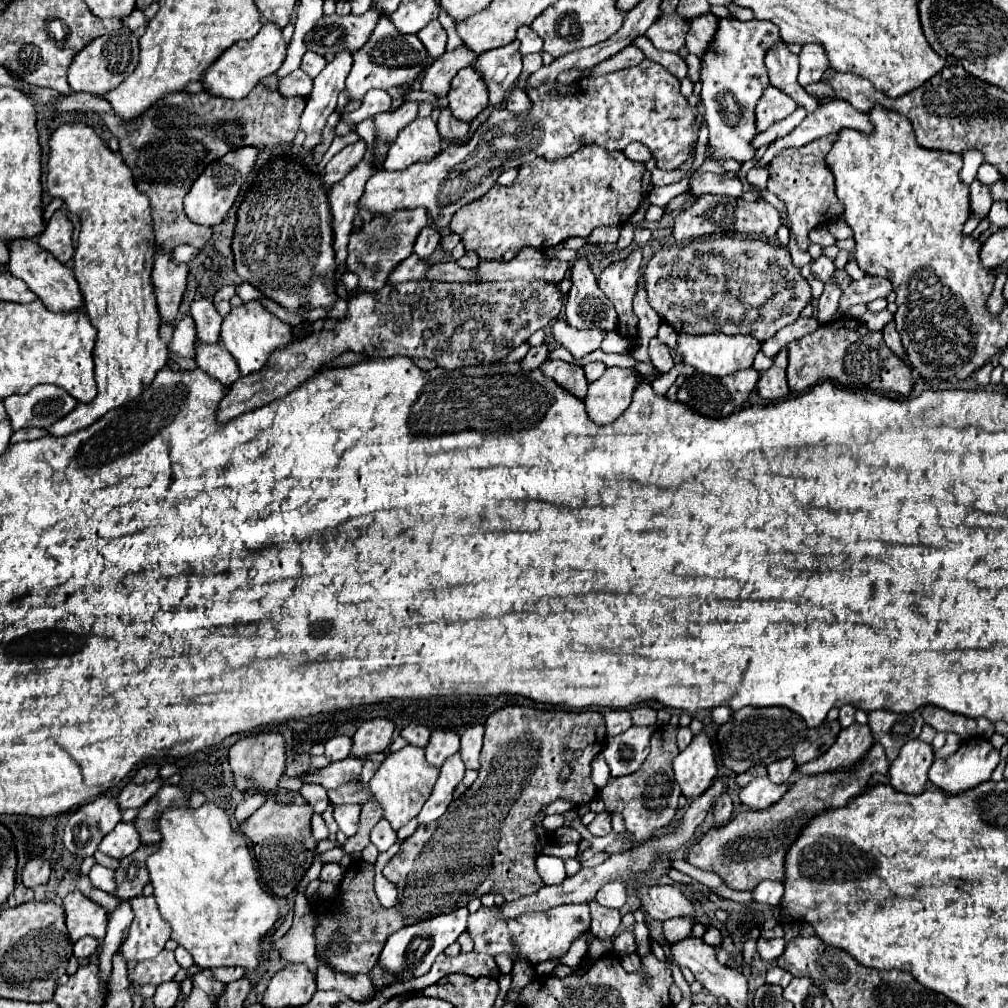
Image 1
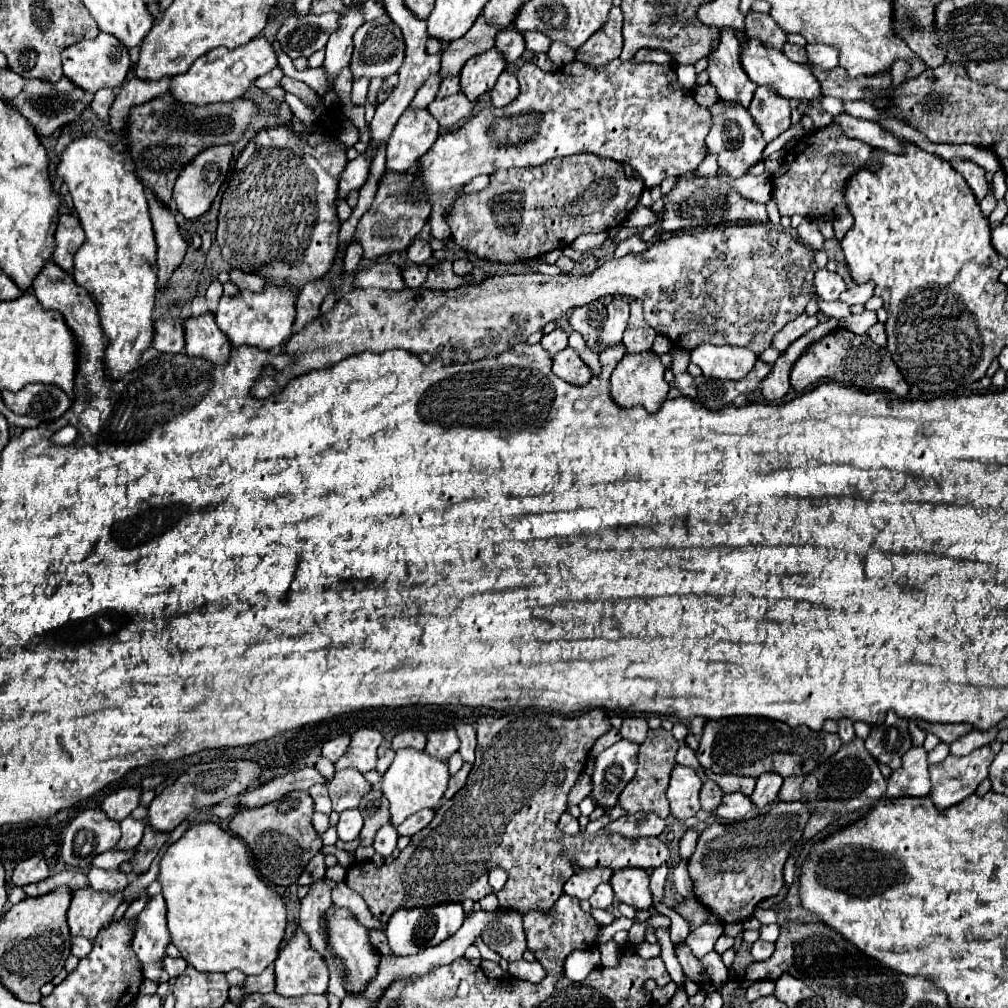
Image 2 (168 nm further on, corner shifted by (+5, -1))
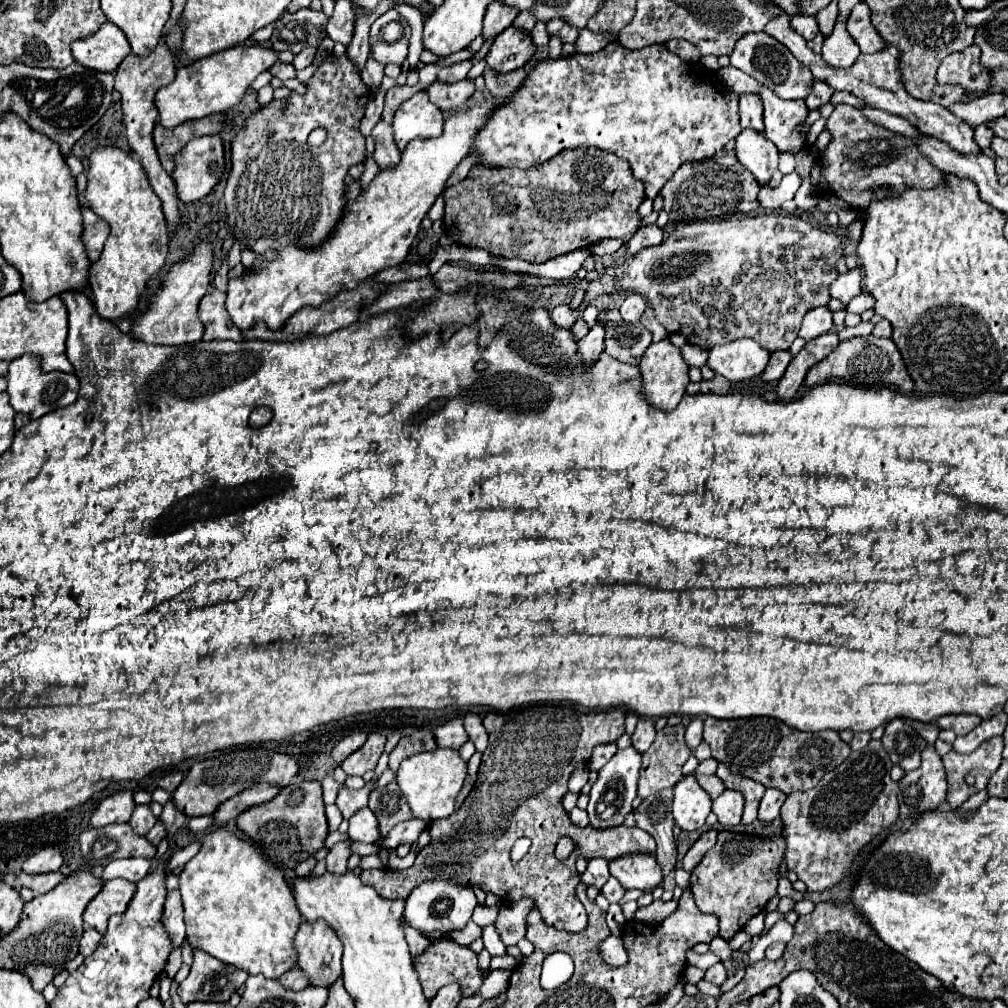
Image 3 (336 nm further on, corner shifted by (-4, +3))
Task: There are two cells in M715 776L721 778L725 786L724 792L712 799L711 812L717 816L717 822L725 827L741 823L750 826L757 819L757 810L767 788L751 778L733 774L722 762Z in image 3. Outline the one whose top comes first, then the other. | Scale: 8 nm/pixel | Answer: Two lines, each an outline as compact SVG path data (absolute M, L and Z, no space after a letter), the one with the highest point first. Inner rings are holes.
M722 762L718 764L715 776L721 778L725 789L738 791L744 797L741 823L744 826L750 826L757 819L757 810L767 788L751 778L733 774Z
M725 789L720 796L712 799L711 812L717 816L717 822L725 827L741 824L744 809L744 797L734 790Z

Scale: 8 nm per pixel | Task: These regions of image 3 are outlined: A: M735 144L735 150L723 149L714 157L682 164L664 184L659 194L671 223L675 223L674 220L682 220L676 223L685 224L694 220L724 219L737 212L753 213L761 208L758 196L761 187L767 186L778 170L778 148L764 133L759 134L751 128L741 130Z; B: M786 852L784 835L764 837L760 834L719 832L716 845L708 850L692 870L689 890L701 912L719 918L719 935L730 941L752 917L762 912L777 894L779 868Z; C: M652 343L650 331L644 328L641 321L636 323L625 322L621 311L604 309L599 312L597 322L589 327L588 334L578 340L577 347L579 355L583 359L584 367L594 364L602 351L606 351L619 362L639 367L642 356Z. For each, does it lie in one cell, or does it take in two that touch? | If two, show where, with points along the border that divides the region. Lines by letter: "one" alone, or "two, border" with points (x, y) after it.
A: two, border (735, 150), (734, 154), (737, 161), (753, 176), (760, 187)
B: one
C: two, border (597, 321), (599, 320), (604, 328), (605, 350)

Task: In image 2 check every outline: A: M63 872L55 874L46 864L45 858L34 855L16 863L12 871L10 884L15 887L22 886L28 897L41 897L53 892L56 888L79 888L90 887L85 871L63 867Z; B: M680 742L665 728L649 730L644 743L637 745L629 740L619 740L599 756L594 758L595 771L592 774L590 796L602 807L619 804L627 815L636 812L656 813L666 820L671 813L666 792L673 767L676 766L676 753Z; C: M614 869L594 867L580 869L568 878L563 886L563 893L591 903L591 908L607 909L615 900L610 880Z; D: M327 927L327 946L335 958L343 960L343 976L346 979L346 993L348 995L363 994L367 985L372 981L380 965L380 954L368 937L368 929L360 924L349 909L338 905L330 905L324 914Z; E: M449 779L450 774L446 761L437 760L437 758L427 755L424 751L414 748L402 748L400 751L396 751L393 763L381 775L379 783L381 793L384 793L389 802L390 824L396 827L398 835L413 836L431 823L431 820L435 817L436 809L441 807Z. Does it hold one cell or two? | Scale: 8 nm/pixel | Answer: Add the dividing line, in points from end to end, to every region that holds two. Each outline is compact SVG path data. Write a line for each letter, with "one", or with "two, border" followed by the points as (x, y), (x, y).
A: two, border (51, 871), (42, 880), (29, 883), (23, 887)
B: two, border (640, 745), (637, 753), (636, 772), (617, 797), (618, 803)
C: two, border (609, 883), (606, 881), (602, 882), (589, 898)
D: one
E: two, border (436, 808), (427, 807), (420, 809), (409, 815), (396, 827)

